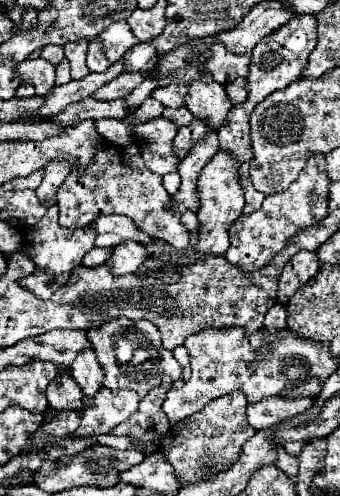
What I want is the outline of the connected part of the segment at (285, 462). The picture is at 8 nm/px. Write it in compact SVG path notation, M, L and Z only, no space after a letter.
M279 450L277 468L281 468L291 480L295 480L295 466L299 466L299 464L297 464L297 458L295 458L295 456L289 456L289 454L283 452L283 450Z

